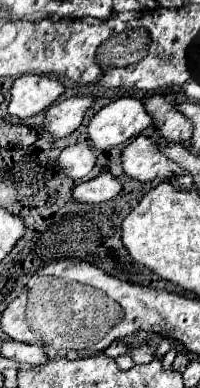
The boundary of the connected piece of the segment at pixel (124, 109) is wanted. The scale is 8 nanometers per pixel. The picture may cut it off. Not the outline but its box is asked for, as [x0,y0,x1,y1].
[88,96,152,150]

